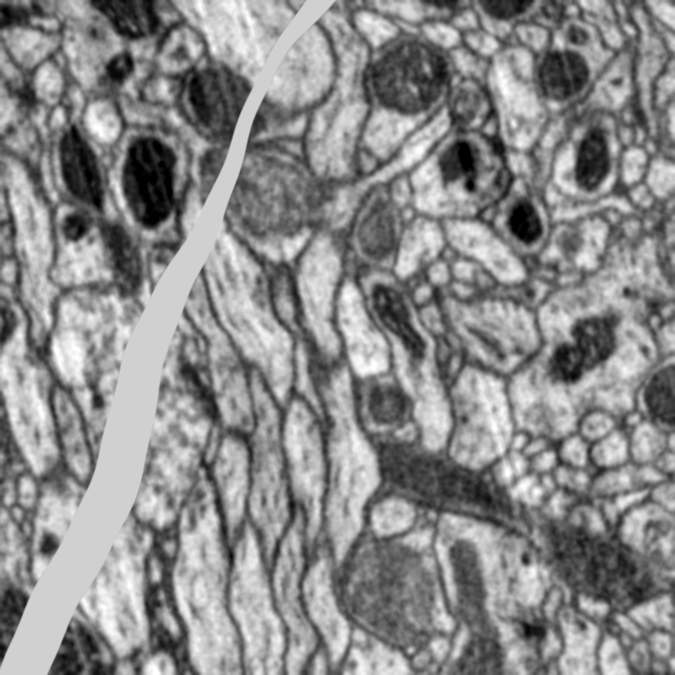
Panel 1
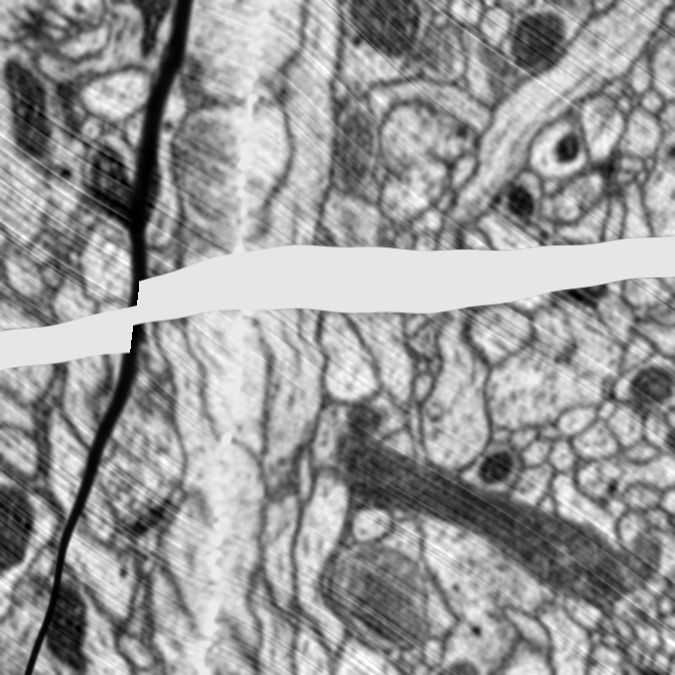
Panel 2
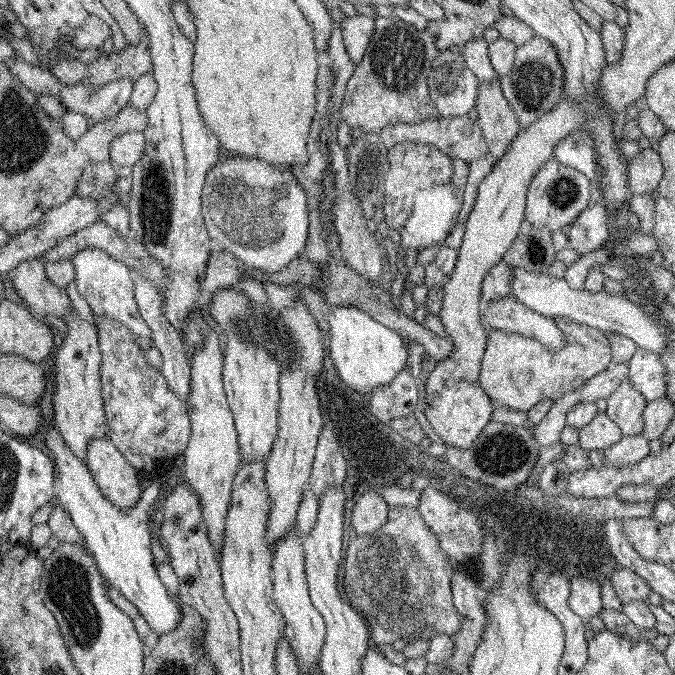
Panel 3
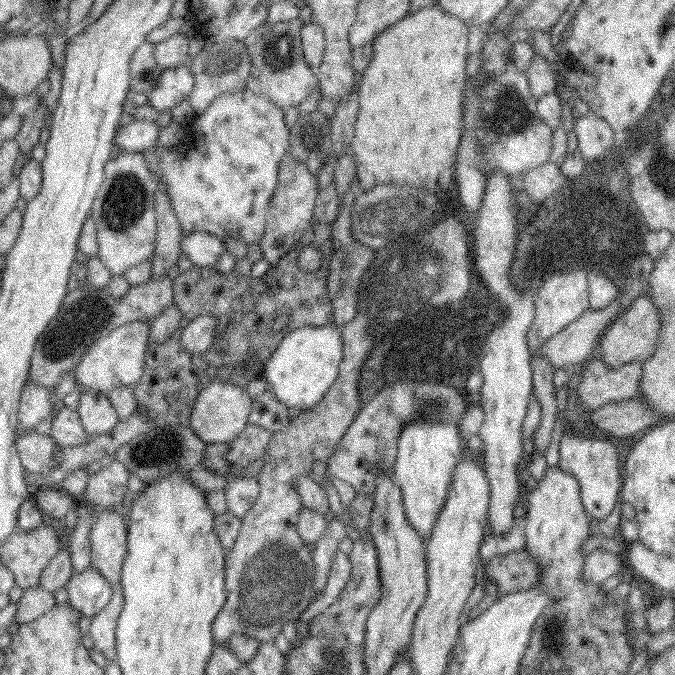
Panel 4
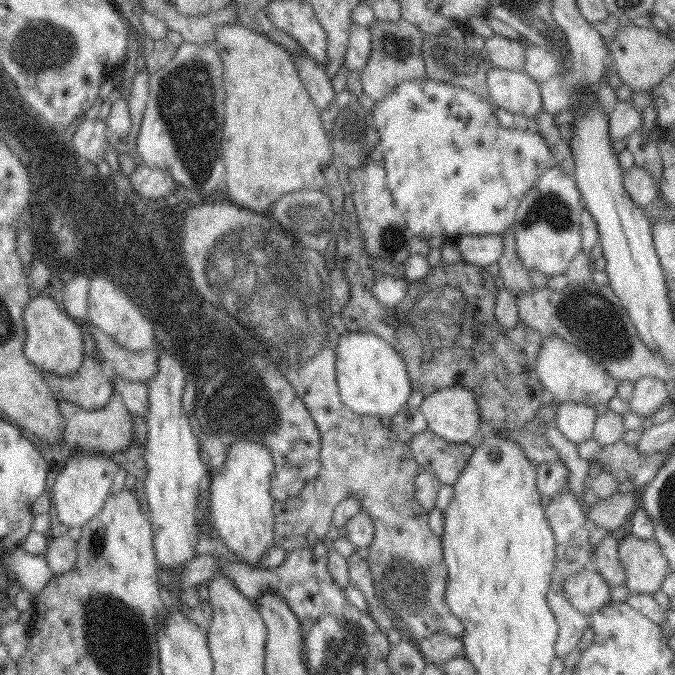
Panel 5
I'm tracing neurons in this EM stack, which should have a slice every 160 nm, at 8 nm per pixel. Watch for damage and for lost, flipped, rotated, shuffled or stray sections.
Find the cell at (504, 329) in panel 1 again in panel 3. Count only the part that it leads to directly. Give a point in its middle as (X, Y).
(507, 315)

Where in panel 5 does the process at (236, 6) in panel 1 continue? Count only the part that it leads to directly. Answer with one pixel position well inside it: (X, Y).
(274, 144)

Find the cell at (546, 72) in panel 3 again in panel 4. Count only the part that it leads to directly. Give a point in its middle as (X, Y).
(146, 74)

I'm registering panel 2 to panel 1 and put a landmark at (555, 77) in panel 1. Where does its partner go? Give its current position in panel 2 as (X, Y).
(539, 37)

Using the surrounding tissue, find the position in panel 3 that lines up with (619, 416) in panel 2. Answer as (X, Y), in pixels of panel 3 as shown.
(621, 414)

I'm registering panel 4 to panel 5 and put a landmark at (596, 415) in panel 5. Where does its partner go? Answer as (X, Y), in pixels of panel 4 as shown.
(78, 415)

